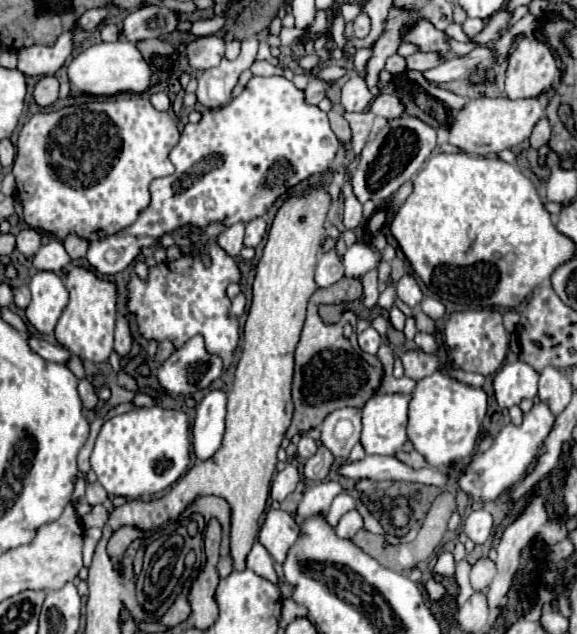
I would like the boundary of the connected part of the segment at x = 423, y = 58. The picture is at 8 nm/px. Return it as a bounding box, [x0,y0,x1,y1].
[406,53,440,71]

